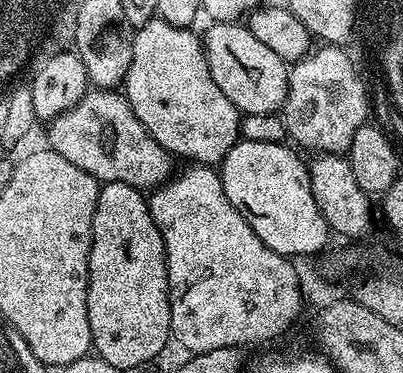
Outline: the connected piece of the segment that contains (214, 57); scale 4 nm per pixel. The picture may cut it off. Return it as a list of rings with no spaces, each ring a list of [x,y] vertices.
[[[221,22],[208,24],[207,27],[207,34],[204,32],[201,40],[204,44],[203,54],[207,56],[213,83],[217,83],[217,87],[221,87],[221,91],[225,91],[225,95],[237,106],[240,114],[279,113],[287,98],[288,62],[283,61],[275,52],[269,51],[269,47],[265,47],[265,43],[260,43],[247,30],[246,24]]]

